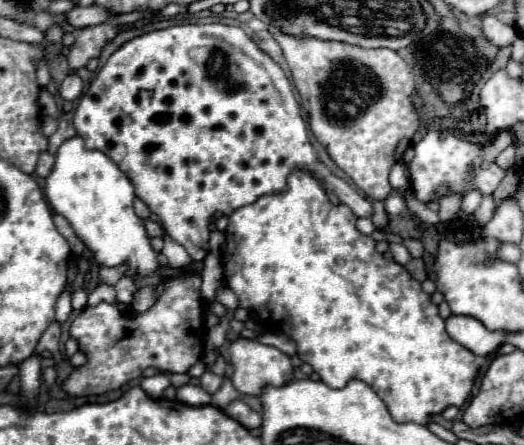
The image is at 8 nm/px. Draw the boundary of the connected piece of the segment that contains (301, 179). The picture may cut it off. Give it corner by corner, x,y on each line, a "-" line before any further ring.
293,171
287,179
289,189
283,193
273,193
273,195
263,195
261,199
257,199
255,203
249,203
237,211
233,211
229,215
229,225
227,225
227,251
223,255
223,275
225,281
239,297
241,307
253,311
257,315
257,319
267,325
273,331
283,331
287,335
291,335
297,343
297,355
301,357
301,361
309,363
313,367
313,371
321,377
321,381
333,389
341,389
347,385
347,381
351,379
361,379
365,383
369,383
369,387
373,387
373,391
377,391
377,395
385,401
389,413
393,415
395,421
403,423
403,421
413,421
419,425
427,425
431,415
443,413
447,407
457,405
461,407
465,403
465,399
469,397
475,377
477,377
477,363
475,363
475,355
465,349
463,345
459,345
457,341
453,341
447,331
445,331
445,321
439,317
437,313
437,305
433,305
429,301
429,295
421,289
421,283
415,281
399,263
395,261
385,261
381,253
377,253
375,249
375,241
369,235
363,235
357,231
355,221
357,217
353,215
353,211
349,211
347,205
333,205
327,197
327,193
323,191
321,183
303,171

